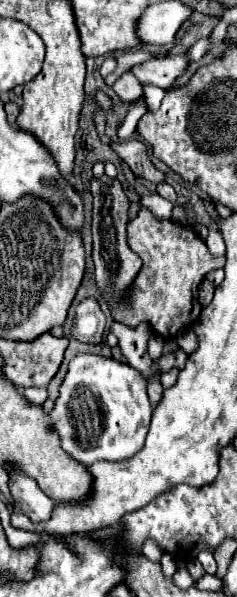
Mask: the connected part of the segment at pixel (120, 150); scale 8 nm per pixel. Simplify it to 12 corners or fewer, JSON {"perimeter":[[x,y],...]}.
{"perimeter":[[142,141],[112,143],[136,177],[164,181]]}

